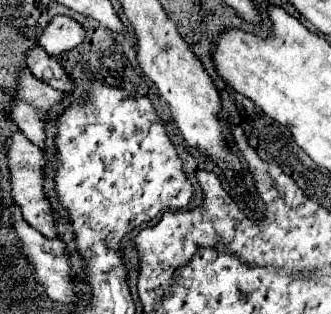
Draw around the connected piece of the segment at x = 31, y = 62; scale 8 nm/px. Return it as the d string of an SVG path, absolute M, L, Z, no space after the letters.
M35 46L27 54L27 66L29 70L51 88L57 88L61 92L73 90L73 78L65 72L65 68L59 64L57 58L49 56L41 46Z

